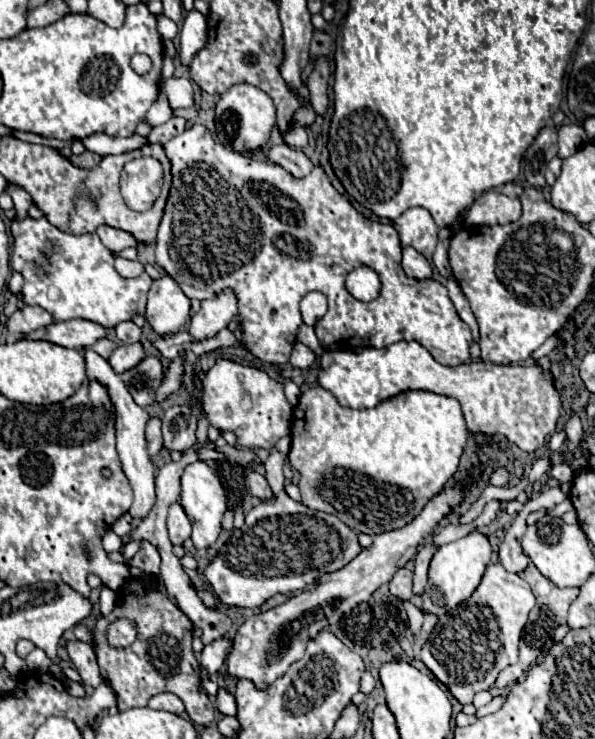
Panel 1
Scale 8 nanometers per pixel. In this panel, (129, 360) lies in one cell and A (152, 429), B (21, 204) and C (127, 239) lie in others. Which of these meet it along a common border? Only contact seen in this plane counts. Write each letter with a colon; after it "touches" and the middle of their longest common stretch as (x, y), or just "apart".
A: apart
B: apart
C: apart

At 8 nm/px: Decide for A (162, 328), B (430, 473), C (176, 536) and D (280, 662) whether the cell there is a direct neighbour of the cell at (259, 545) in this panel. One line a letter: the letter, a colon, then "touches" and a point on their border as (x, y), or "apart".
A: apart
B: touches (332, 514)
C: apart
D: touches (328, 573)

